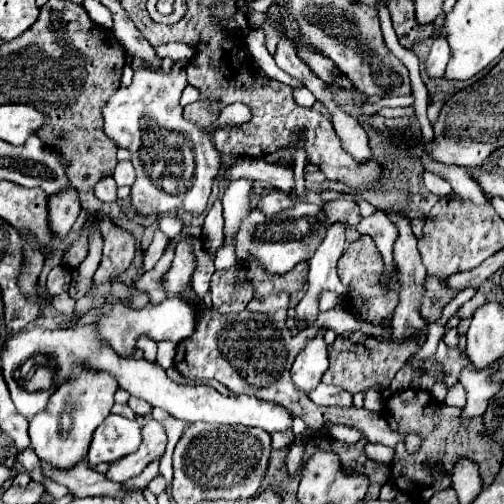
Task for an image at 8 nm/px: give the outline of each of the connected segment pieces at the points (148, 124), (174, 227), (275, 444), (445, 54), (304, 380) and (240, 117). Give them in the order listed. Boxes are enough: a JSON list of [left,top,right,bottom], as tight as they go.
[[102,62,220,216],[160,216,182,240],[272,430,294,450],[426,30,450,78],[292,334,328,394],[216,102,250,126]]

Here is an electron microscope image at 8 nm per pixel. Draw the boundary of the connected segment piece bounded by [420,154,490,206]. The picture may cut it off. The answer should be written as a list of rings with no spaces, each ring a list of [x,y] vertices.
[[[424,154],[420,160],[424,164],[424,170],[434,172],[434,174],[442,176],[444,180],[448,180],[452,184],[452,190],[458,196],[462,196],[464,200],[468,200],[468,202],[472,200],[472,204],[478,204],[478,206],[490,204],[490,200],[486,198],[484,190],[478,184],[478,180],[470,174],[470,170],[466,170],[462,166],[454,166],[454,164],[440,164],[428,154]]]

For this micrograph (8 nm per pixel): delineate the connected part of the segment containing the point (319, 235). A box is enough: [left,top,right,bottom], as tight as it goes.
[236,202,332,272]

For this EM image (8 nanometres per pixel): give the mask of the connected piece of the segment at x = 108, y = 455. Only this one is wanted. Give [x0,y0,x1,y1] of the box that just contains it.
[88,414,142,466]

